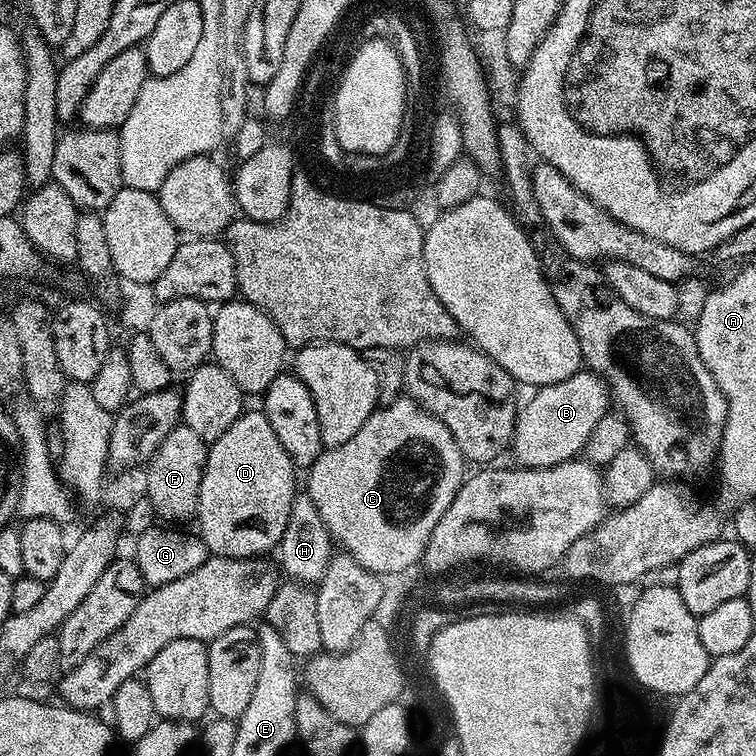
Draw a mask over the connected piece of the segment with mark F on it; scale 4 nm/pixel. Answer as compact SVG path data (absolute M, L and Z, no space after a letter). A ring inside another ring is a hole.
M184 423L176 425L166 438L162 438L162 446L148 461L146 471L148 471L148 489L146 495L150 502L154 502L154 510L161 521L171 522L180 526L183 520L197 519L198 494L202 486L202 474L206 466L209 445L190 426Z

